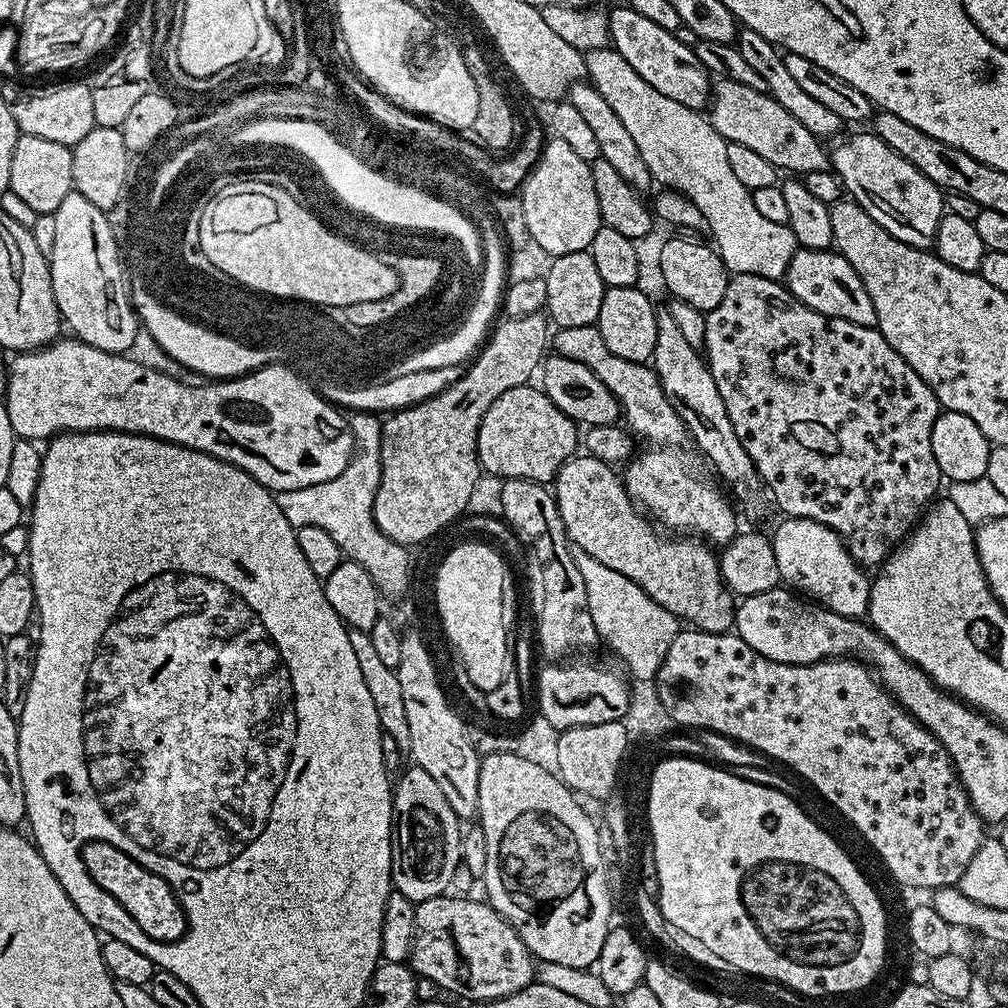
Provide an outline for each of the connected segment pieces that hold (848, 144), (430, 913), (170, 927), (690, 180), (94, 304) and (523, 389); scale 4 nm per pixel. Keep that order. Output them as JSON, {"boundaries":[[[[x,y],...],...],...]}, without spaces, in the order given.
{"boundaries":[[[[875,131],[860,132],[849,140],[843,140],[841,139],[841,144],[836,149],[833,147],[830,152],[830,168],[840,177],[843,191],[860,204],[862,210],[866,210],[866,214],[870,214],[870,218],[874,218],[874,222],[882,226],[882,230],[894,234],[894,238],[915,248],[931,249],[936,242],[939,222],[946,213],[946,196],[941,188],[930,182],[930,178],[926,178],[926,174],[922,174],[918,166],[906,162],[906,158],[902,158],[898,150],[890,150],[890,146],[886,146],[886,142],[882,142],[882,138],[877,136]]],[[[445,894],[426,898],[416,904],[416,937],[412,943],[410,967],[417,977],[430,978],[445,993],[453,992],[464,1000],[504,1000],[533,983],[538,964],[512,925],[483,899]]],[[[90,842],[80,853],[90,878],[94,878],[94,882],[98,882],[98,886],[102,886],[102,890],[138,922],[138,926],[142,926],[142,934],[188,929],[188,919],[171,886],[158,874],[146,870],[146,866],[134,862],[130,854],[122,854],[122,850],[110,846],[110,842]]],[[[611,46],[587,53],[586,59],[587,79],[598,90],[598,94],[610,102],[610,110],[622,118],[622,126],[626,126],[630,138],[634,138],[634,146],[638,146],[638,154],[642,154],[642,162],[646,162],[653,181],[665,189],[677,190],[698,206],[708,223],[707,231],[716,239],[714,247],[729,273],[754,274],[783,281],[788,275],[790,258],[794,258],[798,247],[794,234],[787,224],[770,222],[758,214],[750,189],[742,186],[742,182],[738,182],[738,177],[730,171],[730,161],[726,159],[728,141],[716,133],[707,115],[695,108],[682,106],[682,102],[674,102],[674,98],[666,98],[666,94],[658,94],[650,82],[642,82],[642,78],[634,74],[634,66],[630,66],[630,62],[626,62],[626,58],[622,58],[622,54],[618,54]]],[[[73,190],[70,194],[66,194],[66,198],[62,198],[58,210],[51,215],[54,218],[54,250],[48,257],[48,269],[61,321],[67,327],[68,324],[72,327],[71,335],[81,340],[83,344],[117,354],[131,353],[132,343],[136,340],[138,319],[132,301],[129,300],[129,286],[122,278],[122,248],[112,233],[108,221],[109,213],[103,208],[94,206],[90,198]]],[[[531,383],[522,386],[514,386],[506,390],[486,410],[486,414],[480,423],[478,430],[478,442],[476,443],[476,457],[480,459],[480,467],[485,473],[499,478],[510,480],[539,480],[541,482],[555,481],[558,470],[566,461],[572,459],[578,448],[578,425],[570,419],[550,398],[544,393],[543,388],[533,386]]]]}

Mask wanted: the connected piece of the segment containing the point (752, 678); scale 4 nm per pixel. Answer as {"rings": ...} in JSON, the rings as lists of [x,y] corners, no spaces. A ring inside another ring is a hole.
{"rings":[[[680,630],[670,648],[666,651],[665,660],[656,674],[656,688],[660,695],[661,706],[667,712],[667,719],[676,724],[685,724],[688,728],[705,728],[708,732],[717,732],[720,736],[729,736],[732,740],[741,740],[744,746],[755,750],[761,757],[769,756],[788,768],[793,768],[808,784],[813,784],[858,831],[864,835],[864,840],[880,855],[882,863],[888,867],[888,872],[900,884],[908,888],[951,888],[959,885],[962,874],[966,874],[966,866],[970,866],[970,858],[978,854],[980,845],[986,839],[985,821],[972,809],[966,790],[960,784],[956,775],[956,767],[946,754],[942,742],[934,738],[920,725],[902,705],[892,698],[884,685],[876,679],[871,667],[861,664],[851,658],[829,658],[816,664],[783,664],[774,662],[762,654],[758,654],[741,637],[726,632],[702,632],[699,630]]]}

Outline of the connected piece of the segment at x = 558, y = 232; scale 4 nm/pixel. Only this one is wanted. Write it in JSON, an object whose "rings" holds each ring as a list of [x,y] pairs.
{"rings":[[[549,139],[545,143],[540,160],[525,178],[518,197],[534,242],[549,257],[587,252],[590,242],[594,242],[594,234],[602,227],[591,163],[578,158],[561,140]]]}

